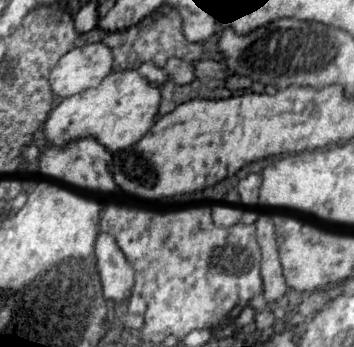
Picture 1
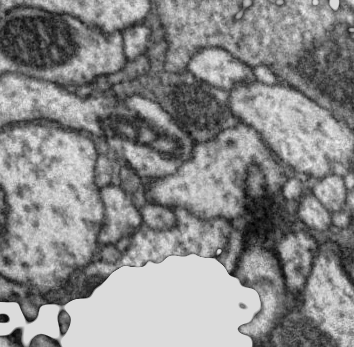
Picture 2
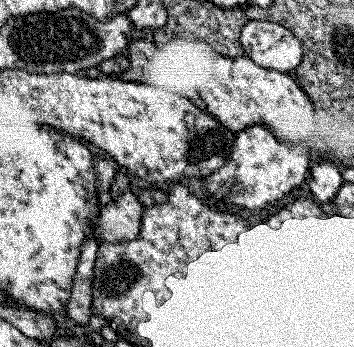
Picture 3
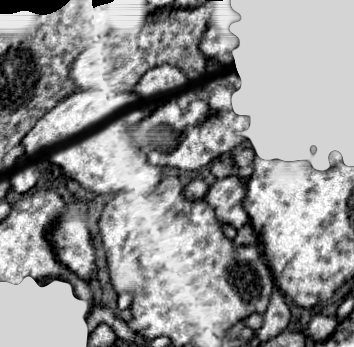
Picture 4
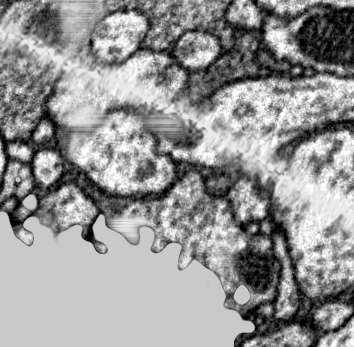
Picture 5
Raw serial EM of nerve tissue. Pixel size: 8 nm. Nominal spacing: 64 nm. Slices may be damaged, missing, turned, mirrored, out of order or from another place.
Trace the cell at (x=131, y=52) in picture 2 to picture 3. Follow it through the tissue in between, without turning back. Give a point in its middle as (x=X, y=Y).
(x=150, y=14)

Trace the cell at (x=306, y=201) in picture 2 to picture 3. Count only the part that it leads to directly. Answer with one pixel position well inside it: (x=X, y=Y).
(x=326, y=180)

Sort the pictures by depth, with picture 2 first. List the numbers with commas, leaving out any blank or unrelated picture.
2, 4, 5, 3, 1

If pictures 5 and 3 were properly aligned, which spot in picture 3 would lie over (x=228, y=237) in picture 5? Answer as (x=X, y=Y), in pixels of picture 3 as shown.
(x=139, y=251)

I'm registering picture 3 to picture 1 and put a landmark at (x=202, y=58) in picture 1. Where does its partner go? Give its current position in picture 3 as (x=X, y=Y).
(x=149, y=39)

